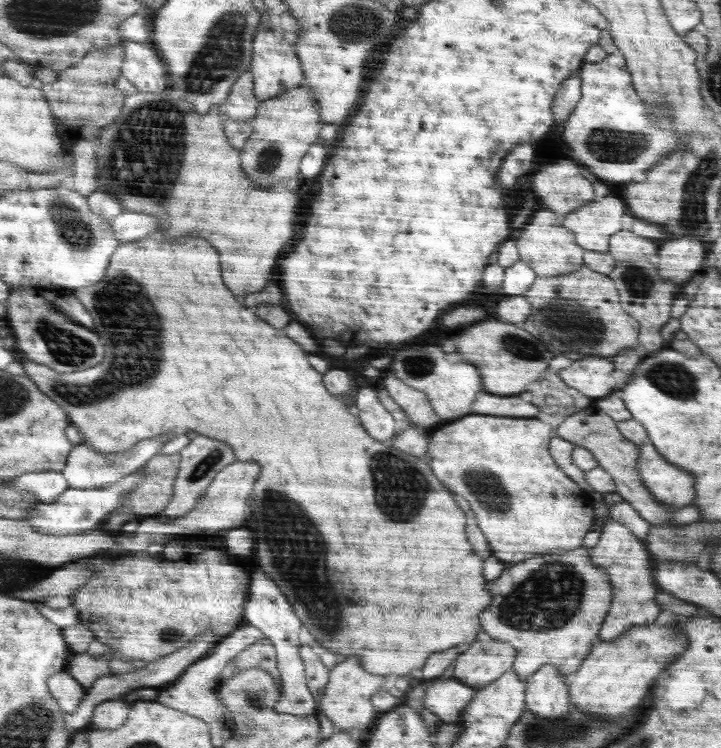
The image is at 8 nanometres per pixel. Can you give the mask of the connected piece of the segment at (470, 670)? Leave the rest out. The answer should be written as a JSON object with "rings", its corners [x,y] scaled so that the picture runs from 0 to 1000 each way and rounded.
{"rings":[[[657,856],[652,866],[631,881],[630,908],[667,920],[707,897],[717,876],[718,869],[705,858]]]}

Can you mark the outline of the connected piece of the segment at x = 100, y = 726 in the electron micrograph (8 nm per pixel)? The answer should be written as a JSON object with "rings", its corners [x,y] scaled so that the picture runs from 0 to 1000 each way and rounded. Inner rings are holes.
{"rings":[[[171,930],[139,940],[128,956],[126,967],[133,976],[161,976],[176,965],[180,956],[182,936]]]}

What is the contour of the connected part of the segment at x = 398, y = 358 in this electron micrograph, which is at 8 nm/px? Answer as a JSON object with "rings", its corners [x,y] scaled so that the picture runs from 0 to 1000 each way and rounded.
{"rings":[[[574,463],[558,468],[546,476],[544,493],[558,512],[588,524],[599,537],[599,545],[606,553],[616,556],[616,561],[649,553],[655,537],[660,535],[660,527],[669,521],[669,505],[663,503],[663,495],[648,483],[619,473],[607,463]]]}

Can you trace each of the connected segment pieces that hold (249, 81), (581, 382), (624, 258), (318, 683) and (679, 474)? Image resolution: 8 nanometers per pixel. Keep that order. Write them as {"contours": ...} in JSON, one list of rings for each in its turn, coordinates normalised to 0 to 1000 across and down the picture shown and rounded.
{"contours":[[[[345,94],[327,106],[320,126],[311,135],[312,155],[319,160],[344,163],[354,158],[361,138],[355,135],[354,107]]],[[[813,476],[807,481],[796,483],[789,492],[773,500],[791,519],[799,519],[810,529],[827,535],[854,521],[856,508],[843,508],[849,495],[852,492],[849,492],[846,479]]],[[[863,307],[847,316],[845,338],[856,350],[871,350],[882,345],[899,345],[904,353],[913,350],[914,330],[904,320],[885,316],[877,309]]],[[[419,860],[413,874],[416,874],[416,882],[422,888],[424,914],[436,932],[440,945],[442,945],[447,928],[441,925],[441,921],[449,920],[455,913],[455,893],[449,890],[442,874],[437,870],[437,865],[431,861]]],[[[902,591],[886,596],[888,612],[882,628],[904,666],[926,679],[946,679],[963,671],[960,636],[926,618]]]]}

